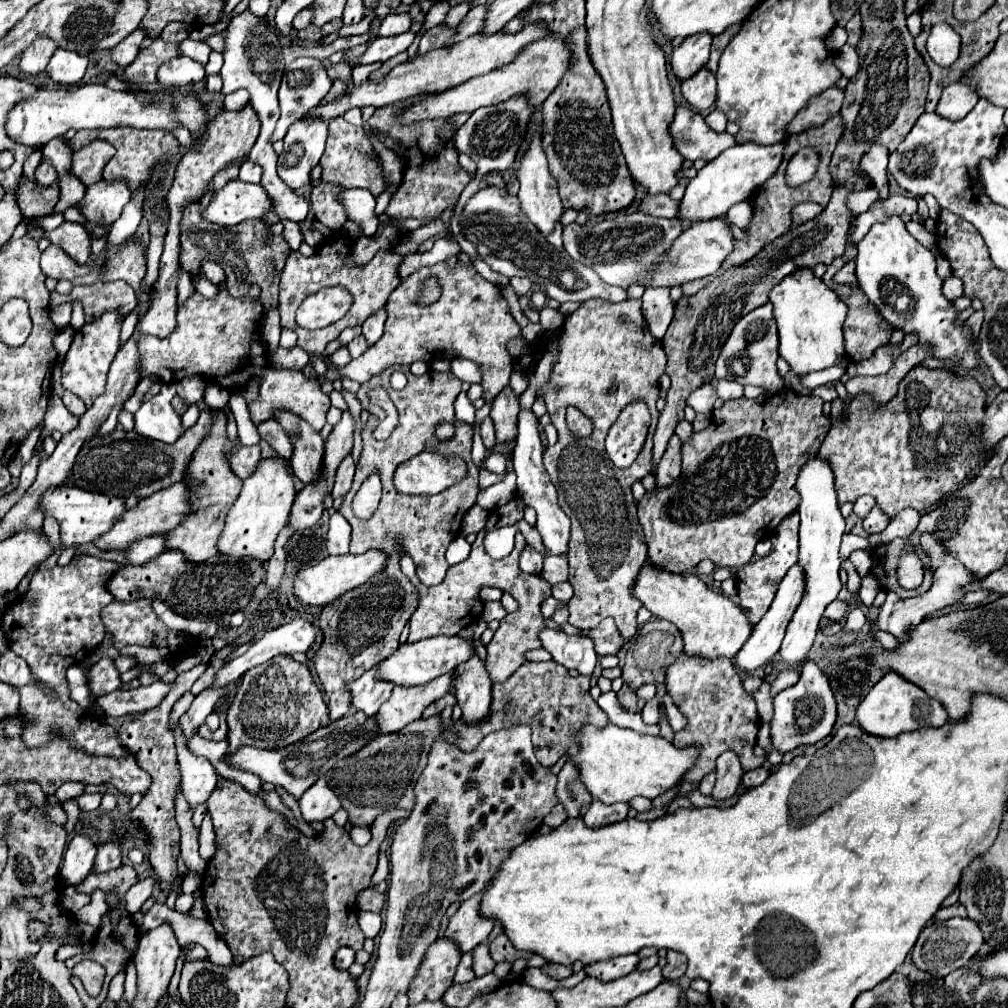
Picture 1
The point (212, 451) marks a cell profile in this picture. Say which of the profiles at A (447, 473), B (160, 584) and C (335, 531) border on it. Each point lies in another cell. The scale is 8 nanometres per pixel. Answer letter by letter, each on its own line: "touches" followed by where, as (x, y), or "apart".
A: apart
B: touches (190, 560)
C: apart

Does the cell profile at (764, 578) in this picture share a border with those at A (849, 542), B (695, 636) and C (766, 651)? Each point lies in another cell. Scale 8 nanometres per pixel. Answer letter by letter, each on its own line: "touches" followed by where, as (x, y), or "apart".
A: apart
B: touches (747, 613)
C: touches (775, 593)

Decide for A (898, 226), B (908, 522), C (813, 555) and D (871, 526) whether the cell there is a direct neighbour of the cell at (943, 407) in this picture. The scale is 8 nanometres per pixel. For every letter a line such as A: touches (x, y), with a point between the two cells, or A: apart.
A: touches (952, 370)
B: touches (906, 508)
C: touches (832, 475)
D: touches (884, 512)

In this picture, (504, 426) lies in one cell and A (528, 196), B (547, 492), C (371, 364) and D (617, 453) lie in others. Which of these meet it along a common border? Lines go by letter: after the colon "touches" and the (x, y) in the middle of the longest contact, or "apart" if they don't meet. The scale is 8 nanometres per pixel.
A: apart
B: touches (516, 424)
C: touches (498, 392)
D: apart

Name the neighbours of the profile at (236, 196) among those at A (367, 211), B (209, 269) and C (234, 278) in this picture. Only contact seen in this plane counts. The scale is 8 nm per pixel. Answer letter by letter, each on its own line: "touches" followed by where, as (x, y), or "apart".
A: apart
B: apart
C: touches (222, 224)

